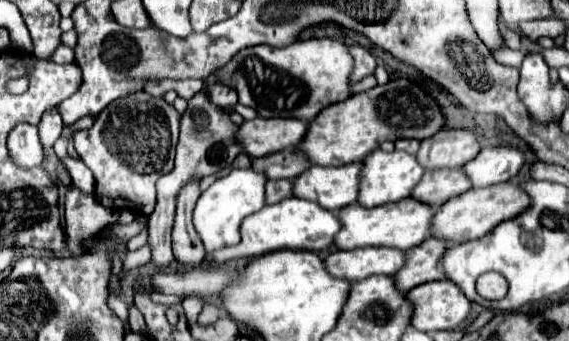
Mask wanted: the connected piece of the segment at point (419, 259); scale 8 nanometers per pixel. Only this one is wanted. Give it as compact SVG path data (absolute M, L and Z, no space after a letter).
M431 237L427 239L427 243L415 247L415 251L407 251L407 267L395 273L395 285L401 291L411 291L421 283L445 279L441 259L447 249L449 249L447 241Z

